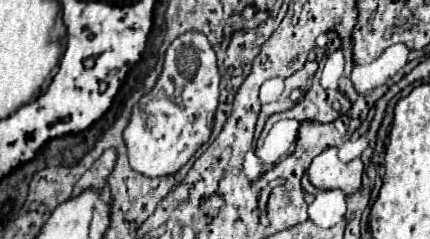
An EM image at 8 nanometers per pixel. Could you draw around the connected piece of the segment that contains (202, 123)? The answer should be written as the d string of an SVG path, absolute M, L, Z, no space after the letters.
M189 32L183 34L181 38L175 38L165 54L165 66L161 78L157 80L155 88L149 94L145 94L133 108L129 126L123 132L131 168L149 178L163 178L177 174L195 156L195 152L209 140L217 110L217 100L219 100L219 72L217 72L215 52L207 42L207 38L201 32Z

